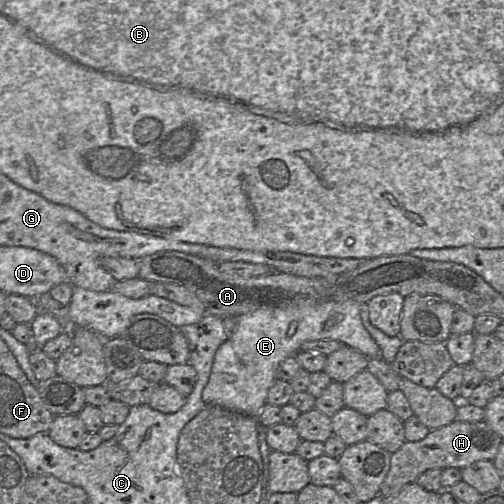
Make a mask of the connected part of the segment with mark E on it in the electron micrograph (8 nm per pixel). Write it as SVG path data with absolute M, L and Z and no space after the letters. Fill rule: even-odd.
M327 301L304 307L260 308L231 321L229 336L215 353L202 400L206 406L258 417L267 403L268 390L277 379L282 361L296 356L304 342L323 339L339 341L369 359L380 358L379 346L362 323L358 302Z

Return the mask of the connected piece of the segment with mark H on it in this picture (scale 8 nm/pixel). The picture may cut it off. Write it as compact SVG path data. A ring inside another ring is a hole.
M455 420L450 424L430 430L427 436L416 442L406 441L396 452L391 454L390 467L380 487L379 495L393 498L406 485L430 469L463 469L477 461L493 461L503 439L493 431L485 421L463 422Z

